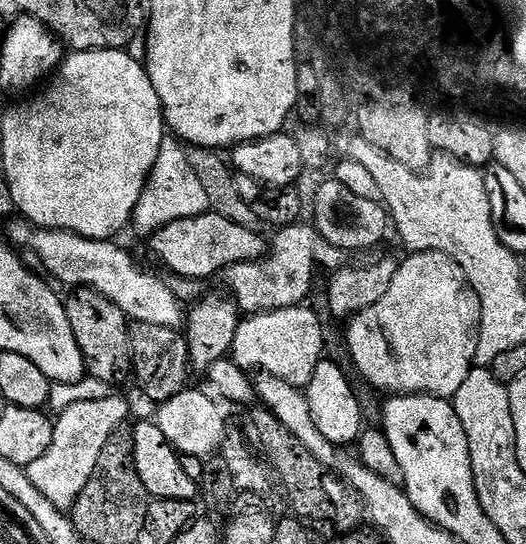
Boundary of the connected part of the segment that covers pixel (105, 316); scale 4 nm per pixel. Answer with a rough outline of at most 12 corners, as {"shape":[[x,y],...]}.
{"shape":[[92,287],[63,299],[88,378],[133,369],[131,320]]}

